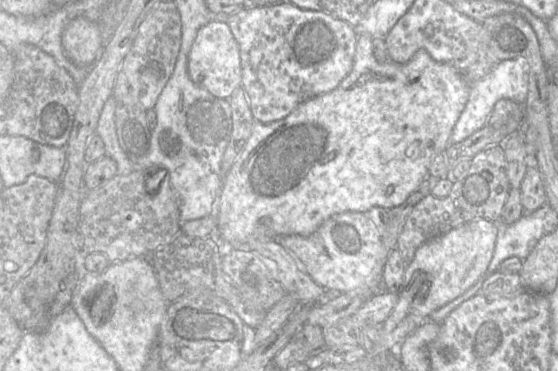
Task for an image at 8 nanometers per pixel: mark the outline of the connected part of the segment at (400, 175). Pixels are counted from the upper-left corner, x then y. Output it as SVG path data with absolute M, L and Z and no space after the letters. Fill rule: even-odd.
M369 34L358 36L354 64L351 72L334 90L313 97L297 106L289 115L278 121L262 123L255 121L249 139L238 158L226 175L218 199L216 234L221 241L228 243L234 249L250 251L249 242L276 241L284 235L309 236L330 217L346 213L368 213L375 206L390 210L403 204L425 178L429 176L429 166L433 158L444 153L450 144L450 136L468 101L471 86L463 79L457 69L449 63L435 61L425 49L419 49L406 63L393 60L381 63L373 53L373 37Z

